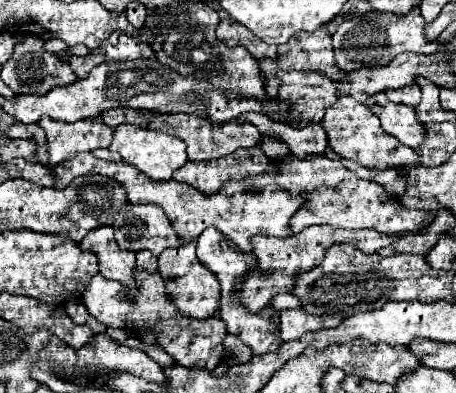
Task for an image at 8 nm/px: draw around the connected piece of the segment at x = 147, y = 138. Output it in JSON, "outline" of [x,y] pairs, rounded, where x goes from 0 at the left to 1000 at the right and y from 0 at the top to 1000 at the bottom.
{"outline":[[[261,318],[248,338],[248,364],[239,369],[239,384],[257,384],[274,415],[296,420],[305,435],[314,435],[322,450],[340,461],[366,461],[375,455],[379,435],[393,430],[401,415],[410,415],[406,364],[379,344],[366,344],[357,333],[331,333],[300,318]]]}

